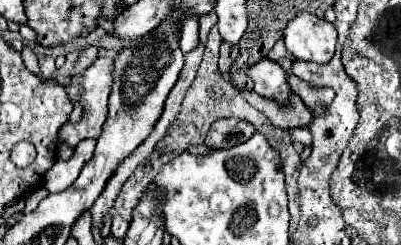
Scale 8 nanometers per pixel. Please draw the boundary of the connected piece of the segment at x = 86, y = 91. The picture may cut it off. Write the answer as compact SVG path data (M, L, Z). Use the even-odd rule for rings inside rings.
M96 58L92 62L92 66L88 66L82 76L76 76L72 78L72 84L66 86L66 92L68 92L68 100L72 100L72 104L80 102L82 104L82 118L80 122L66 122L60 132L58 132L58 138L52 142L50 150L56 154L58 148L62 144L70 146L70 148L76 148L80 140L86 140L86 138L100 138L100 132L102 132L102 126L104 126L104 120L108 118L108 96L110 96L110 86L112 86L112 58Z

